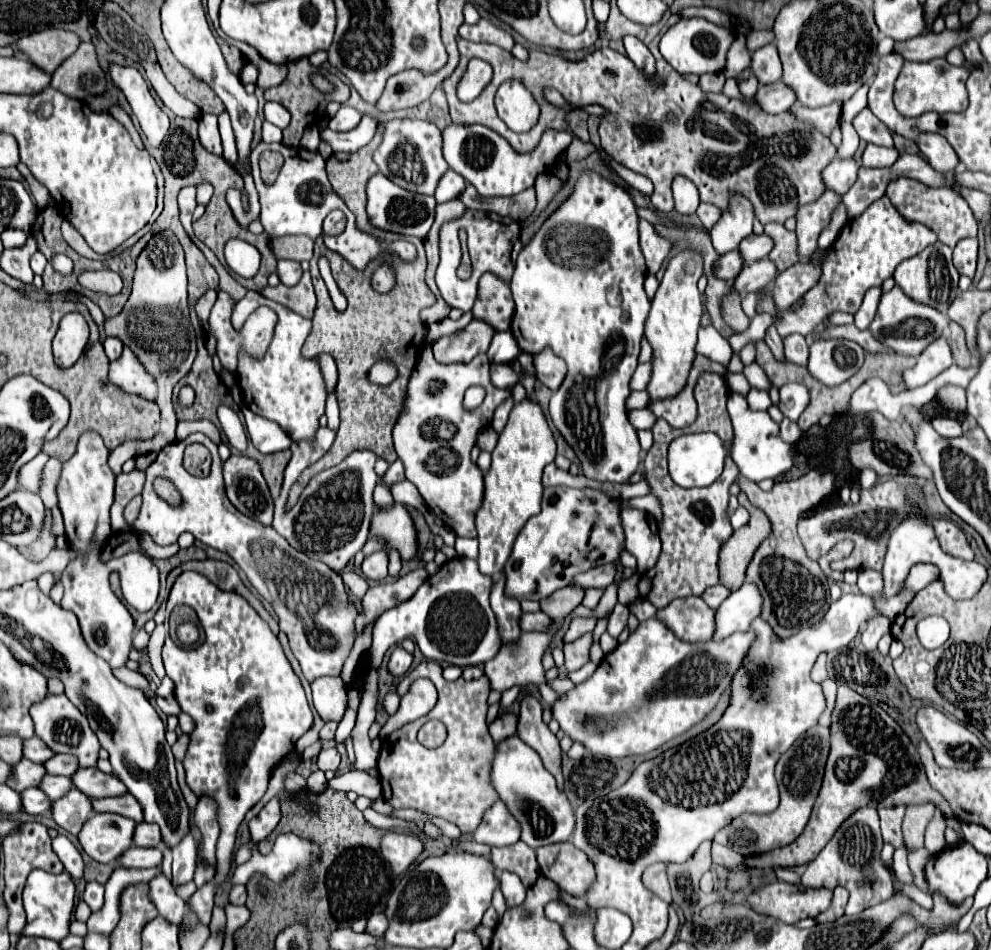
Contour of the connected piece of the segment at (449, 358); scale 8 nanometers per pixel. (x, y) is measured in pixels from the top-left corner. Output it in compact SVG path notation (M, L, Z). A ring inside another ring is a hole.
M473 319L465 329L439 337L433 343L433 353L439 363L455 363L455 361L471 361L475 355L485 353L493 339L495 329L483 321Z

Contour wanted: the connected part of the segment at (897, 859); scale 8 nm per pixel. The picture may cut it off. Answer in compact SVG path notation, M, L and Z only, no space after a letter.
M899 847L895 849L895 855L893 855L893 869L897 873L897 879L901 883L913 883L913 875L911 875L911 869L907 865L907 849L905 847Z

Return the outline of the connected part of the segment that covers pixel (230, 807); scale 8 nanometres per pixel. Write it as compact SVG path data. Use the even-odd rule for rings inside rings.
M185 571L177 577L169 593L167 610L173 610L179 605L193 607L205 629L205 643L199 647L181 647L168 635L163 645L163 665L167 677L175 683L175 701L179 703L181 711L195 721L195 729L189 733L189 747L183 759L187 785L197 797L207 795L217 803L221 835L216 845L215 879L211 879L205 887L197 889L193 897L189 897L189 909L197 915L197 921L201 925L209 925L215 891L229 877L229 871L233 867L237 827L243 821L245 813L265 795L273 767L283 757L287 757L295 749L295 741L313 727L313 713L309 709L301 681L293 673L279 645L279 639L271 633L269 625L253 611L253 607L249 607L249 603L241 595L221 591L197 571ZM207 705L213 705L211 713L207 713Z

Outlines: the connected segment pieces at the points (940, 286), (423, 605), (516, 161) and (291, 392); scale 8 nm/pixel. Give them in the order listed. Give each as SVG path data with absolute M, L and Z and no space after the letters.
M941 241L925 247L925 251L917 253L911 259L905 259L893 273L895 283L915 301L931 305L939 311L947 311L949 303L953 303L953 299L957 297L957 281L959 281L959 273L955 269L955 265L951 263L951 249L947 245L943 245Z
M455 557L447 561L437 575L429 577L413 599L385 611L373 627L373 645L369 651L371 667L379 667L385 651L401 643L403 639L413 639L427 659L437 663L449 663L459 667L481 665L501 647L501 635L497 627L497 617L489 607L489 591L493 579L483 575L475 559Z
M451 123L441 131L443 137L443 157L455 173L461 173L467 183L471 183L483 197L505 197L517 195L533 187L539 173L549 171L557 161L559 153L569 147L571 135L567 131L547 129L539 145L531 153L517 153L513 147L495 131L485 125L459 125Z
M247 291L247 295L233 309L233 317L231 317L233 327L241 329L245 319L249 317L249 311L255 311L261 305L271 307L279 315L279 323L275 327L275 335L271 339L269 351L261 359L255 359L251 355L237 357L239 359L237 377L239 377L241 393L245 397L245 405L253 413L281 425L281 429L291 437L291 441L301 441L301 439L311 441L315 431L319 429L319 417L325 413L325 399L327 399L323 375L319 371L317 361L305 359L301 355L301 347L311 331L311 321L289 311L281 303L273 303L271 299L265 299L255 291Z

